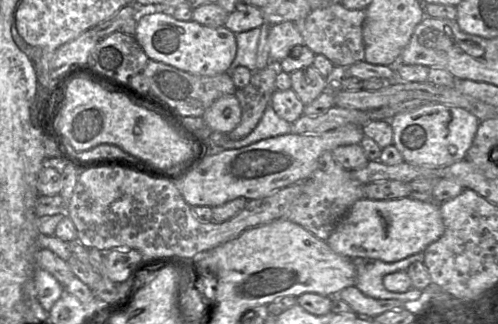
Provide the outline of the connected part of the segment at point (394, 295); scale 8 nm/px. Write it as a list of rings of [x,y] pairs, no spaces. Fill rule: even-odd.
[[[423,252],[394,263],[369,258],[355,258],[352,261],[357,272],[355,287],[364,295],[374,299],[400,300],[403,302],[415,301],[421,297],[422,291],[414,287],[404,293],[390,292],[384,287],[383,278],[394,272],[407,271],[414,262],[423,262]]]

